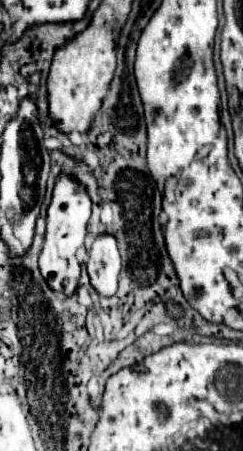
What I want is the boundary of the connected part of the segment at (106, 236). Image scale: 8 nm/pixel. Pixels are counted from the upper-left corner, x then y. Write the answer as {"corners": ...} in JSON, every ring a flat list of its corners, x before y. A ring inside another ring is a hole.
{"corners":[[102,233,94,239,88,251,88,275,92,287,100,295,114,295,118,289,118,275,122,269,122,259,118,251,118,241,110,233]]}

